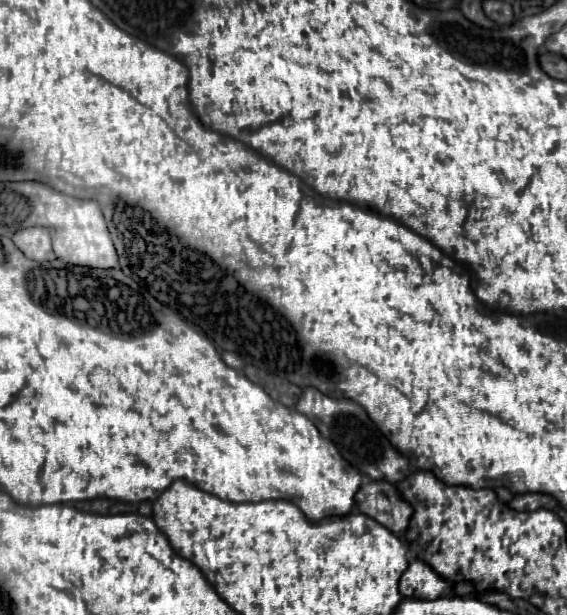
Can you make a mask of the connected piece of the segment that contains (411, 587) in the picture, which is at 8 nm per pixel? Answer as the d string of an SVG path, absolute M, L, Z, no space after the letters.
M414 559L400 577L400 595L416 599L438 599L452 593L452 585L446 583L428 563Z

